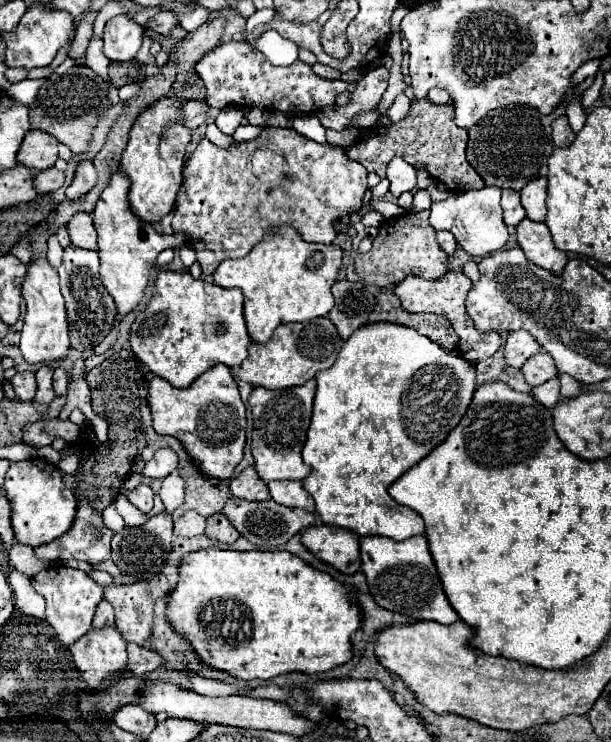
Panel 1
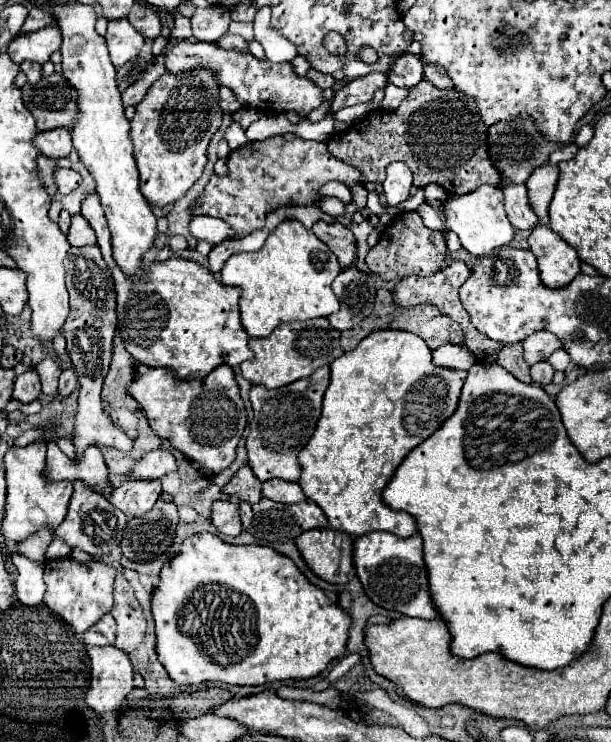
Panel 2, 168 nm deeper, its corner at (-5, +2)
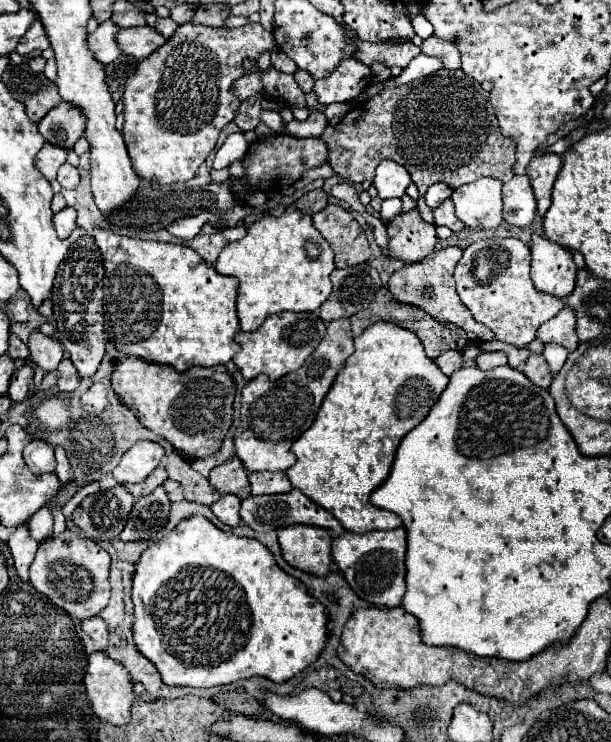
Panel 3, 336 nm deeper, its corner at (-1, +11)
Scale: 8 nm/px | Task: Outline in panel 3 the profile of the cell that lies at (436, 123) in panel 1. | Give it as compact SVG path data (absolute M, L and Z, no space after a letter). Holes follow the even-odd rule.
M438 69L436 73L420 77L408 85L384 89L366 103L352 107L338 127L326 127L320 139L328 147L330 167L350 183L372 181L376 165L384 159L392 159L406 167L422 197L434 183L446 183L448 187L458 189L460 185L472 183L480 177L496 177L498 181L514 177L512 167L516 163L516 143L500 133L488 93L462 69ZM460 101L464 101L462 107L468 107L464 113L448 111L450 107L458 107ZM422 107L426 107L426 117L422 117L422 121L412 121L410 115Z

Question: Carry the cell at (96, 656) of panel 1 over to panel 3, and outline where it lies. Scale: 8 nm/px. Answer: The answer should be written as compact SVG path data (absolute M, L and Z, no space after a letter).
M98 651L98 653L92 653L88 657L88 667L86 667L86 675L84 675L84 685L86 685L86 693L88 693L88 699L92 703L92 711L102 719L102 721L108 721L112 725L124 725L130 721L130 707L134 705L136 701L136 695L134 695L134 683L132 683L132 677L130 673L120 665L116 663L114 659L110 659L106 653Z

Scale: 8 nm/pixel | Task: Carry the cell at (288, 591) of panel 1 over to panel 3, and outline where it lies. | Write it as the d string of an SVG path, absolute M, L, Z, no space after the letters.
M192 515L188 519L182 519L172 533L168 533L166 537L162 537L160 541L156 541L154 545L150 545L146 551L142 551L138 563L136 563L136 571L132 575L132 605L134 605L134 645L138 649L140 655L144 655L160 673L162 681L168 687L220 687L220 685L228 685L240 679L250 679L250 677L266 677L274 683L284 683L290 677L294 677L296 673L300 673L302 669L306 669L310 663L316 661L316 657L320 655L320 651L326 645L326 611L324 607L308 593L308 589L304 587L302 581L290 577L286 571L282 571L272 553L256 539L248 539L248 537L238 537L226 531L216 529L206 517L202 515Z

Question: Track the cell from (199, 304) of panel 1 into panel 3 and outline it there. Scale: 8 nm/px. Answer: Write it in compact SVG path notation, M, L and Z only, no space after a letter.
M96 229L94 233L96 245L102 251L102 259L104 259L104 269L106 269L106 277L104 277L104 333L106 339L110 343L114 343L114 347L126 355L136 355L148 363L160 363L160 365L170 365L176 371L186 371L194 365L200 367L214 367L214 365L226 365L238 351L238 345L234 341L234 333L238 331L238 317L236 317L236 293L238 293L238 281L234 277L226 277L216 273L214 267L206 265L206 261L190 247L184 245L172 245L172 243L160 243L160 241L142 241L142 239L130 239L130 237L122 237L116 235L112 231L104 231L104 229Z

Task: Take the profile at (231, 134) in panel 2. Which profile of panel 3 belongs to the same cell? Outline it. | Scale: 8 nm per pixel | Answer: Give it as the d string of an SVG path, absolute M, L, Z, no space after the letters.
M232 133L226 143L218 149L216 159L214 159L214 169L224 169L230 163L234 163L236 159L242 159L248 151L248 143L244 139L242 133Z

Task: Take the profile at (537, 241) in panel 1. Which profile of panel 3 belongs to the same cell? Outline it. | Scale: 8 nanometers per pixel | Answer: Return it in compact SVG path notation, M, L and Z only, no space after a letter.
M532 235L532 281L536 291L554 297L568 297L576 285L576 265L572 253L544 235Z

